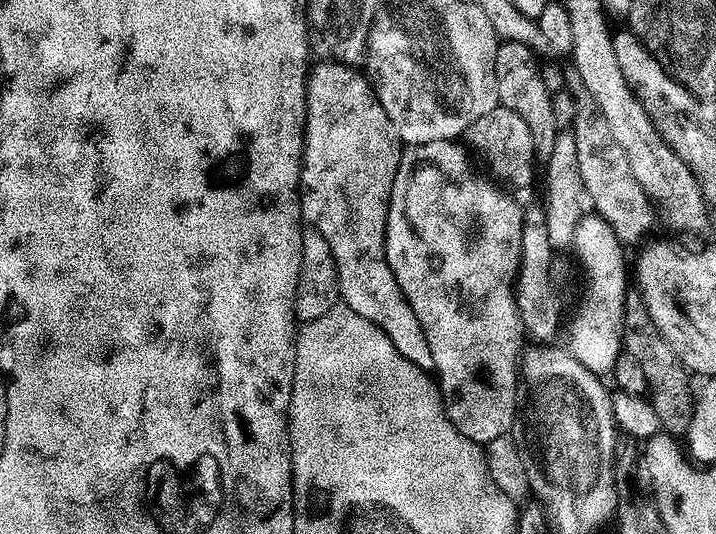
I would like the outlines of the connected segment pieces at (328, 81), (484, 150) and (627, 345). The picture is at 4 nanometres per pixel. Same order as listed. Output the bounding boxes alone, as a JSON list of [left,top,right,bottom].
[[300,62,432,370],[467,106,538,189],[622,298,694,437]]

